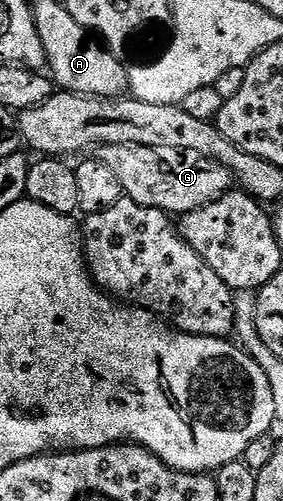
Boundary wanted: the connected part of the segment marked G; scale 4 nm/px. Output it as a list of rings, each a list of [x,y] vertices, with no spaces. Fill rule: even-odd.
[[[137,143],[100,145],[94,150],[94,160],[105,163],[117,175],[123,196],[130,201],[153,207],[168,215],[197,211],[221,195],[232,192],[233,178],[220,161],[210,161],[197,151],[181,151],[177,147],[137,147]]]

